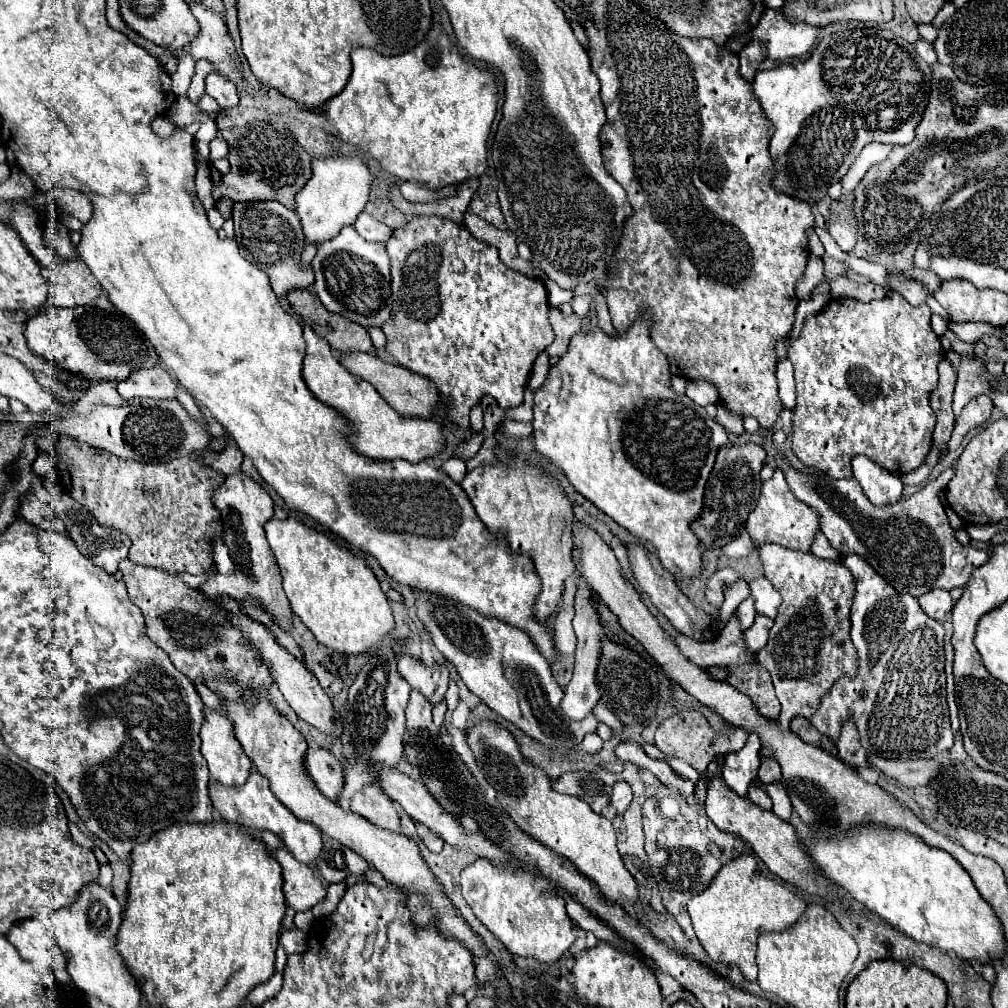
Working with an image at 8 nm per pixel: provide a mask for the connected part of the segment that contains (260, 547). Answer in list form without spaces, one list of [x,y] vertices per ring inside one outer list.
[[[237,472],[229,478],[225,478],[221,488],[213,494],[213,502],[221,512],[223,526],[225,526],[223,542],[227,544],[229,554],[231,554],[237,570],[231,576],[213,574],[211,578],[207,578],[199,586],[199,590],[209,598],[213,598],[213,596],[233,596],[233,598],[255,596],[261,600],[263,608],[267,612],[271,612],[287,632],[291,632],[291,628],[293,628],[291,606],[289,606],[289,600],[283,592],[281,574],[279,574],[275,556],[269,548],[269,542],[265,538],[265,530],[263,530],[263,524],[273,518],[271,496],[259,484],[255,484],[255,480],[251,476],[247,476],[245,472]]]

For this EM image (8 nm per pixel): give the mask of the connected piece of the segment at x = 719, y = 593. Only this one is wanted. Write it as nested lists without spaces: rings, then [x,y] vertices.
[[[721,568],[721,570],[717,570],[717,572],[709,578],[709,582],[707,582],[707,592],[705,592],[705,596],[707,596],[708,602],[719,608],[722,605],[725,588],[727,588],[729,584],[733,584],[735,580],[739,580],[739,578],[741,578],[741,574],[739,574],[735,568]]]

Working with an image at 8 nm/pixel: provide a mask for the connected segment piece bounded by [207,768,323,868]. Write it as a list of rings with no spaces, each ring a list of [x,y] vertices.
[[[255,768],[249,774],[249,780],[241,786],[241,788],[225,788],[225,784],[217,784],[217,782],[209,782],[207,784],[209,790],[209,798],[213,802],[213,808],[221,814],[223,820],[229,822],[239,822],[245,828],[257,828],[257,830],[271,830],[273,834],[277,834],[283,840],[283,846],[303,864],[309,864],[315,868],[317,856],[321,854],[321,832],[315,824],[297,820],[297,816],[293,816],[277,798],[275,794],[269,790],[269,784],[265,780],[265,776],[261,776]]]

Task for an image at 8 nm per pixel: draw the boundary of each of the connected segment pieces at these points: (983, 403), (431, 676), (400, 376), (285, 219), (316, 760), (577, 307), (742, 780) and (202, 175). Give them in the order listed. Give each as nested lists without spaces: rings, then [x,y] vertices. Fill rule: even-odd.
[[[977,396],[973,398],[963,410],[961,414],[957,416],[955,420],[955,428],[953,428],[953,436],[949,440],[949,450],[956,450],[959,448],[961,442],[963,442],[963,436],[975,428],[975,426],[981,426],[989,420],[991,416],[991,410],[993,410],[993,402],[989,396]]]
[[[401,654],[399,672],[411,684],[411,688],[419,690],[433,704],[437,704],[447,692],[447,684],[449,684],[447,664],[427,666],[419,658],[413,658],[411,654]]]
[[[341,352],[339,354],[339,362],[355,376],[367,380],[369,384],[373,384],[377,388],[377,392],[397,410],[397,412],[403,412],[403,414],[409,414],[409,416],[423,416],[423,418],[431,418],[435,416],[433,414],[433,408],[437,406],[437,402],[441,400],[439,398],[439,392],[435,388],[433,382],[429,382],[429,378],[423,378],[421,374],[415,374],[415,372],[409,372],[407,368],[399,366],[399,364],[391,364],[391,362],[385,362],[381,360],[379,356],[369,356],[367,352]]]
[[[265,200],[265,202],[235,202],[233,206],[233,222],[235,222],[235,240],[239,244],[239,250],[243,254],[245,260],[249,260],[253,266],[257,266],[259,270],[263,270],[269,280],[271,280],[271,288],[277,296],[285,296],[287,292],[291,292],[293,288],[307,288],[315,282],[313,270],[301,270],[299,268],[299,256],[303,252],[303,242],[305,236],[301,232],[301,222],[297,220],[297,212],[285,208],[281,202],[277,200]]]
[[[317,748],[317,750],[307,750],[305,768],[313,778],[313,782],[317,784],[317,788],[321,790],[321,794],[331,800],[337,800],[341,788],[345,786],[343,762],[337,760],[329,750]]]
[[[575,296],[575,298],[571,300],[571,306],[573,306],[573,312],[575,312],[579,318],[585,318],[585,316],[589,316],[589,310],[591,310],[593,302],[591,302],[589,296]]]
[[[749,734],[745,748],[731,752],[731,758],[725,760],[723,780],[729,784],[739,796],[747,796],[749,784],[757,778],[759,770],[759,738],[757,734]]]
[[[197,158],[197,178],[195,178],[195,184],[197,184],[197,198],[201,200],[201,204],[211,210],[215,200],[213,200],[213,194],[211,194],[211,176],[209,176],[209,166],[205,160]]]

